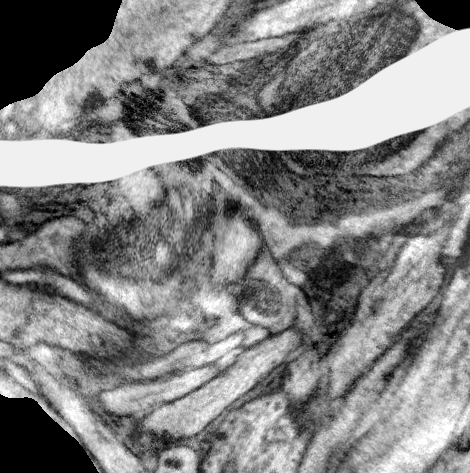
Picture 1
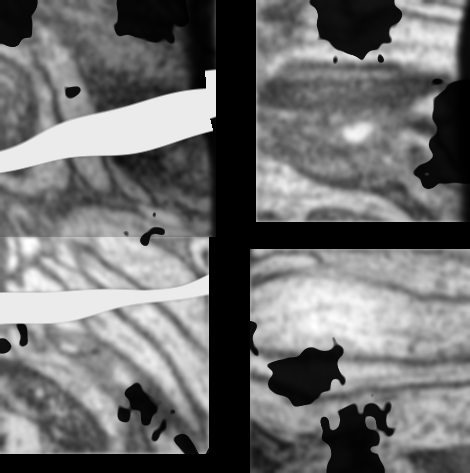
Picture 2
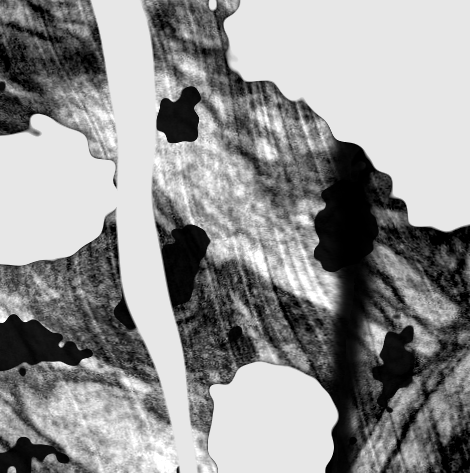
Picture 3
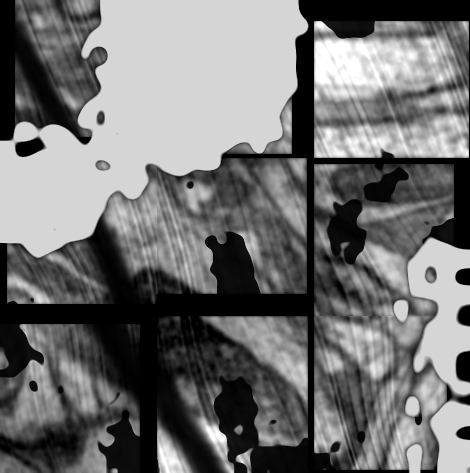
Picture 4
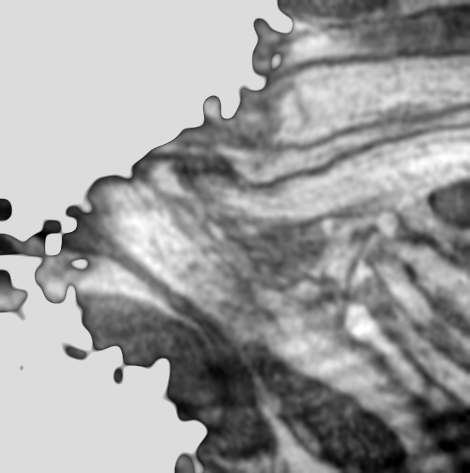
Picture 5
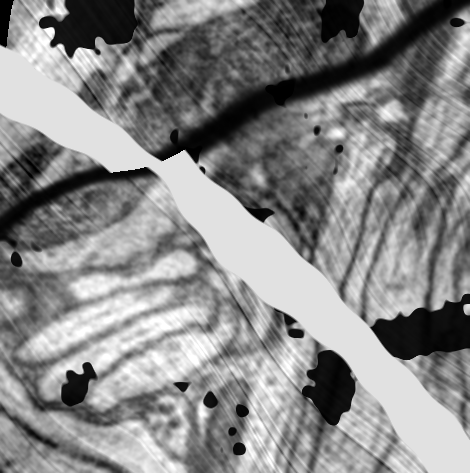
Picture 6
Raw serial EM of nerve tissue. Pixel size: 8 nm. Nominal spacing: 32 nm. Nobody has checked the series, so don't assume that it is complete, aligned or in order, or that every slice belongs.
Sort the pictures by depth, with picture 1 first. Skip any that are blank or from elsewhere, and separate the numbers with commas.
1, 2, 6, 5, 3, 4

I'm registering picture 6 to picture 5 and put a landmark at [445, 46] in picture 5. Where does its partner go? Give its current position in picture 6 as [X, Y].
[385, 471]

